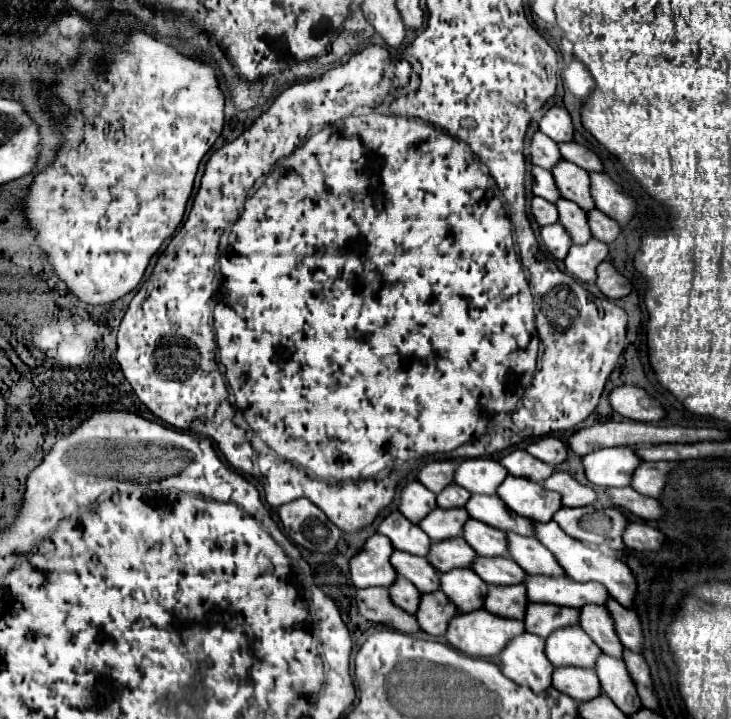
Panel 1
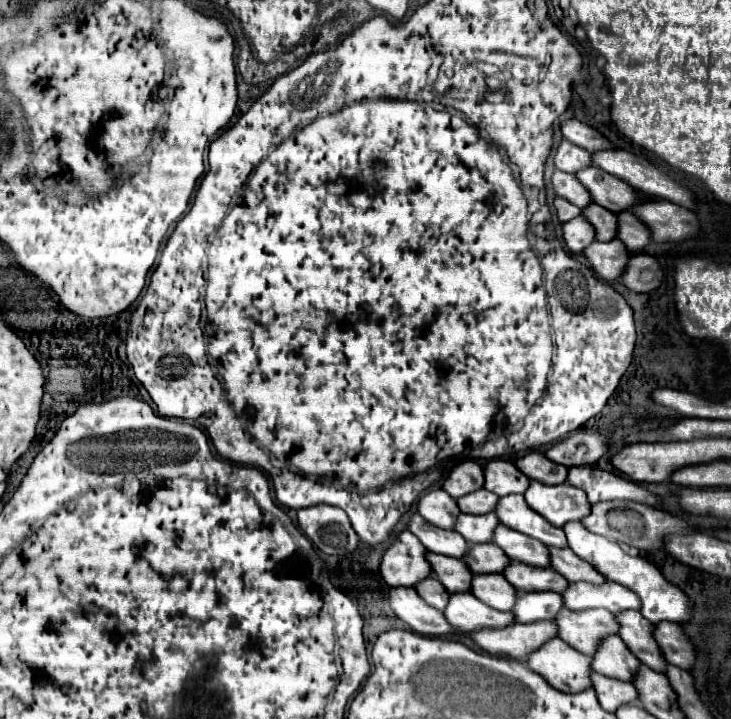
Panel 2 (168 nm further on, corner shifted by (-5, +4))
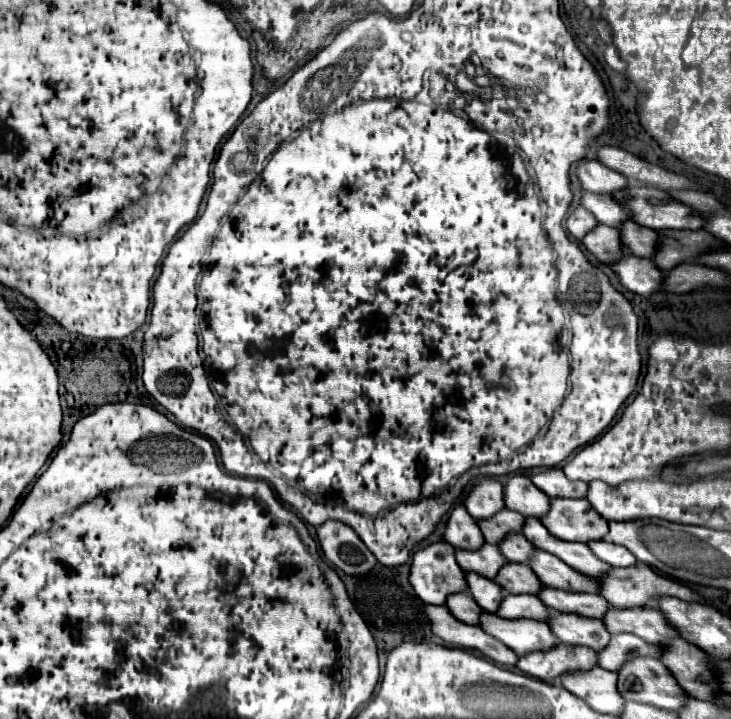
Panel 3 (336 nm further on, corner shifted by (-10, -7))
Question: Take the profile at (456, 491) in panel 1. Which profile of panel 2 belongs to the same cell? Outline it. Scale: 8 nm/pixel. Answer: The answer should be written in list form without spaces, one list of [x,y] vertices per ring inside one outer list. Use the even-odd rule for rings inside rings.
[[[481,488],[481,490],[473,492],[473,494],[467,494],[467,496],[457,500],[459,510],[463,514],[487,514],[487,512],[493,512],[497,502],[499,502],[499,496],[489,492],[489,490],[485,490],[485,488]]]

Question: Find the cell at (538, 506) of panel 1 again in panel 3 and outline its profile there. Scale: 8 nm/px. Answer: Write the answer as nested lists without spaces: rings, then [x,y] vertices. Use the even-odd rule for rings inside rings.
[[[552,499],[542,525],[562,541],[586,543],[608,533],[608,521],[586,499]]]

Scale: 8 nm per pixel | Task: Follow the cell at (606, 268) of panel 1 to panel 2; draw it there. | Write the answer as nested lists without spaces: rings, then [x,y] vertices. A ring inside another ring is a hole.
[[[637,254],[629,260],[627,270],[619,280],[635,292],[651,292],[659,288],[663,280],[663,268],[655,256]]]

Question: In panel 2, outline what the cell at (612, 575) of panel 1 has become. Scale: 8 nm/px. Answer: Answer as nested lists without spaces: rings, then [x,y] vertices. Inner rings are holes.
[[[581,522],[565,524],[565,534],[567,534],[567,540],[569,540],[569,548],[577,556],[581,556],[585,562],[593,564],[597,570],[601,570],[601,574],[607,580],[631,588],[641,598],[641,602],[643,602],[641,614],[647,620],[651,620],[653,624],[659,624],[659,622],[665,622],[665,620],[677,622],[677,624],[687,624],[691,620],[691,614],[693,614],[691,598],[685,592],[681,592],[677,586],[669,584],[663,578],[663,574],[651,562],[647,562],[641,556],[631,556],[631,554],[623,552],[617,542],[607,540],[605,536],[597,536],[597,534],[587,532],[587,528]]]

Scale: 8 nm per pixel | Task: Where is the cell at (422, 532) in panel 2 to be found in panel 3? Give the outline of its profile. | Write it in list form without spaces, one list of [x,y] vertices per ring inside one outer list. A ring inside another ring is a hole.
[[[484,543],[476,551],[466,551],[466,549],[454,549],[456,553],[456,563],[460,565],[462,571],[474,571],[478,575],[494,579],[498,569],[506,563],[506,559],[500,555],[496,545]]]

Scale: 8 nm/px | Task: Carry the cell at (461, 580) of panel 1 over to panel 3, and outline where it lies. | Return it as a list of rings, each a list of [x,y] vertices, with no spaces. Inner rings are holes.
[[[504,593],[496,615],[504,617],[504,619],[536,619],[536,621],[546,621],[548,607],[536,595]]]

